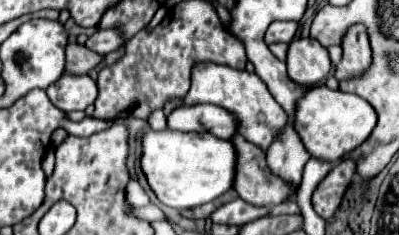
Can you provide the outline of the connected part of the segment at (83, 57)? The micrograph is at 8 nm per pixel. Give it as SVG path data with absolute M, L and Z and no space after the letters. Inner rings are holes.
M70 43L66 47L66 73L70 75L86 75L90 69L94 69L104 57L98 53L92 53L84 45Z

